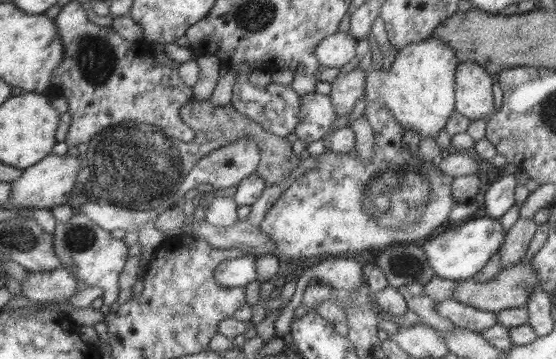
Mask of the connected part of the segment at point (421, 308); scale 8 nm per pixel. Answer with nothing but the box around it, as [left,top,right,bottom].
[400,283,455,333]

